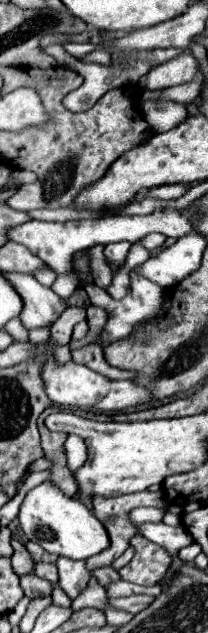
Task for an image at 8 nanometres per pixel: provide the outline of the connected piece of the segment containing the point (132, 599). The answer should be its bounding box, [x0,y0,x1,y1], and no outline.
[108,594,156,614]

